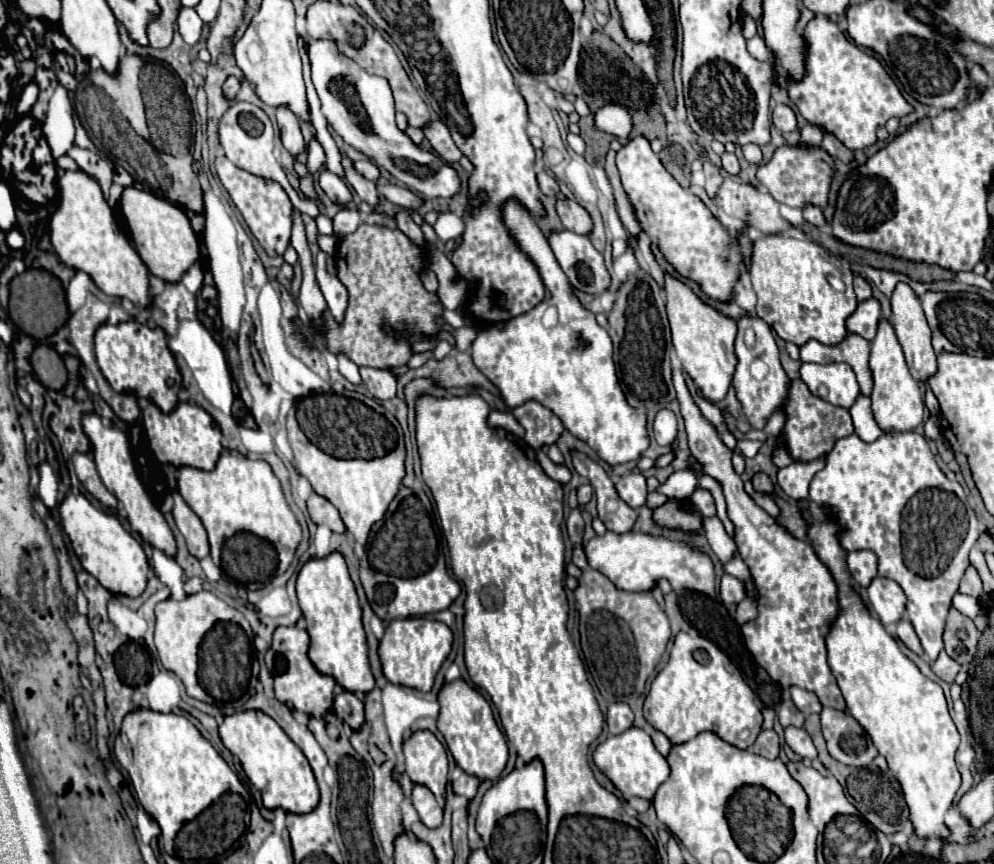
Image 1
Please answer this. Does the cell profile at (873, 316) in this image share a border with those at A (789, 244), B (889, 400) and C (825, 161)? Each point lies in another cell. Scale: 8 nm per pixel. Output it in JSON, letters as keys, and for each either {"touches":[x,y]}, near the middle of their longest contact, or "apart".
{"A":{"touches":[849,316]},"B":{"touches":[876,330]},"C":"apart"}

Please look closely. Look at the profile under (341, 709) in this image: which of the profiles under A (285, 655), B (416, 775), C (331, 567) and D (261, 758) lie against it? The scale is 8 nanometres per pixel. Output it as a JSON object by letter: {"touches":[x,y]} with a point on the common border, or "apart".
{"A":{"touches":[333,698]},"B":"apart","C":{"touches":[350,691]},"D":"apart"}

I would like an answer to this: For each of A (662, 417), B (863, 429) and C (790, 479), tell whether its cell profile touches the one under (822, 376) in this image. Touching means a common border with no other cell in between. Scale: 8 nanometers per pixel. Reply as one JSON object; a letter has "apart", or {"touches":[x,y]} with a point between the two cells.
{"A":"apart","B":{"touches":[854,402]},"C":"apart"}

